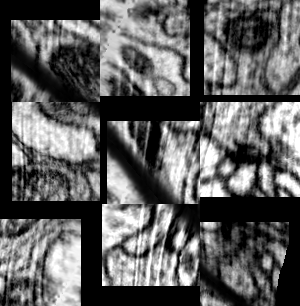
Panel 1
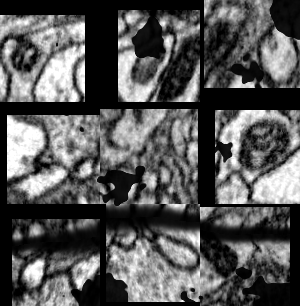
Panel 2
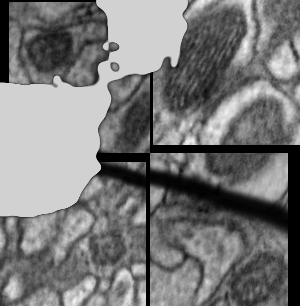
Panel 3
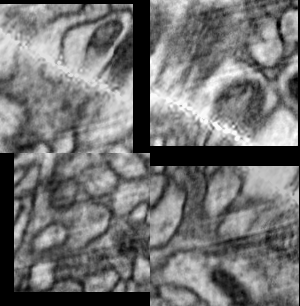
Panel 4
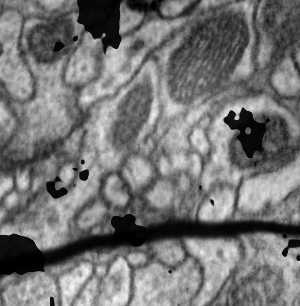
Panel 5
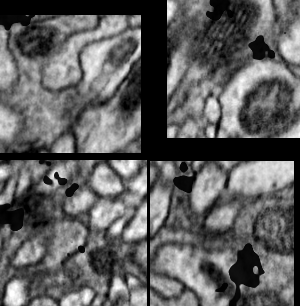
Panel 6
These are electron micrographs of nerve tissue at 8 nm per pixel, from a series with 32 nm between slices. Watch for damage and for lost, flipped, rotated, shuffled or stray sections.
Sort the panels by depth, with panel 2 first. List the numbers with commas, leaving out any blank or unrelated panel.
2, 4, 6, 1, 3, 5

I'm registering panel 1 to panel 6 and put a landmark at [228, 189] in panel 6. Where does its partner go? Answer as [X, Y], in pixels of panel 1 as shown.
[94, 152]

